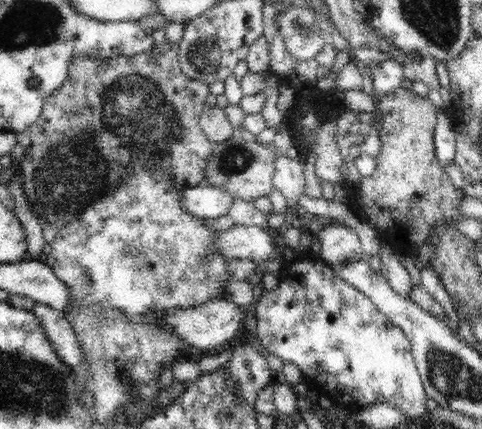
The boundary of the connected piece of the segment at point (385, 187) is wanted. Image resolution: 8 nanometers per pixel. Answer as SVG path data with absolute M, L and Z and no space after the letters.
M400 86L393 93L379 95L379 108L383 122L382 150L374 158L377 168L372 176L360 178L356 198L348 198L347 202L364 220L376 226L379 239L388 243L396 254L414 256L435 223L441 225L462 215L458 208L466 195L453 186L438 163L433 136L436 105L428 97Z

